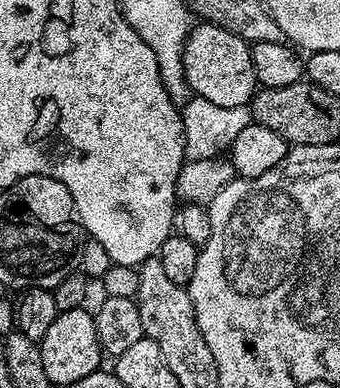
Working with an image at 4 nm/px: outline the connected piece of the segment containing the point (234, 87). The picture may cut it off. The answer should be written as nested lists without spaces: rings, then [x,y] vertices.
[[[202,21],[194,25],[185,41],[181,63],[185,69],[186,87],[193,90],[196,97],[211,100],[211,104],[220,104],[222,108],[248,106],[259,89],[250,43],[214,22]]]

